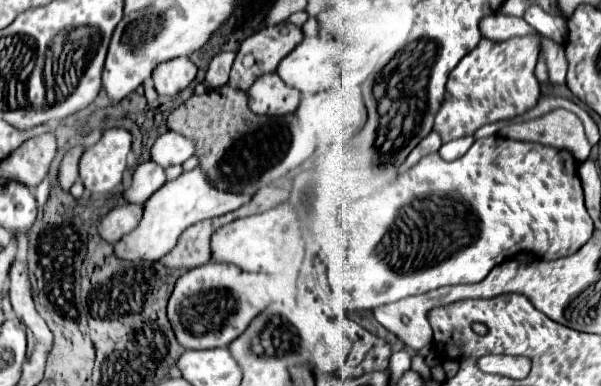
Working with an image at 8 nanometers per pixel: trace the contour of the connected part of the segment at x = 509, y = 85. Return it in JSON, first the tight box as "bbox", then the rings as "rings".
{"bbox":[434,38,540,142],"rings":[[[482,38],[478,46],[468,52],[452,70],[444,104],[434,118],[434,132],[440,134],[442,142],[450,142],[474,134],[484,124],[510,120],[530,110],[540,96],[540,84],[534,76],[536,60],[536,38],[510,38],[504,42]]]}

